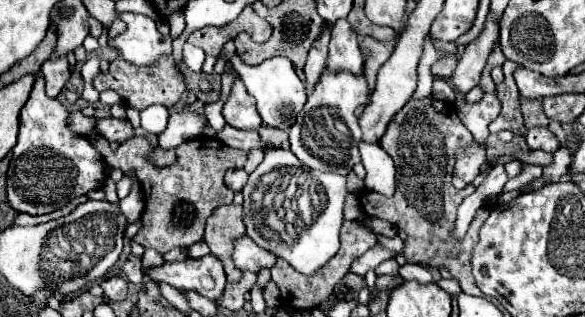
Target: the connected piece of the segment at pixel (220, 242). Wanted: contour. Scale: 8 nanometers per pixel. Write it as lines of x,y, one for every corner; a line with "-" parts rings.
236,204
220,206
208,218
204,231
204,242
210,252
222,260
228,283
236,283
242,277
242,272
236,268
232,261
234,240
246,236
246,228
242,222
242,208

